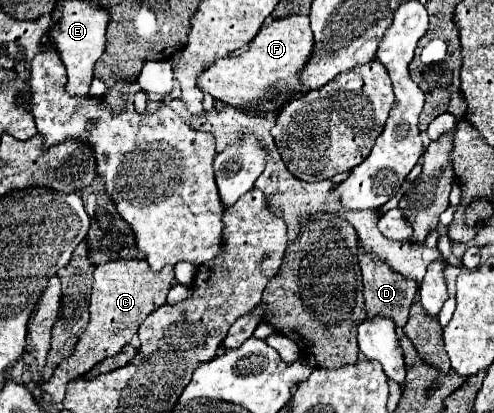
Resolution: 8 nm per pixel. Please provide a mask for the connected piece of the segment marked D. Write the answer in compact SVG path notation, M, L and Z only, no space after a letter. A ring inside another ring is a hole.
M365 252L361 256L361 272L363 272L363 296L365 296L365 306L367 306L367 316L371 314L387 314L393 318L393 322L403 328L407 318L409 318L409 306L417 296L417 282L413 278L405 278L397 272L391 270L391 266Z

